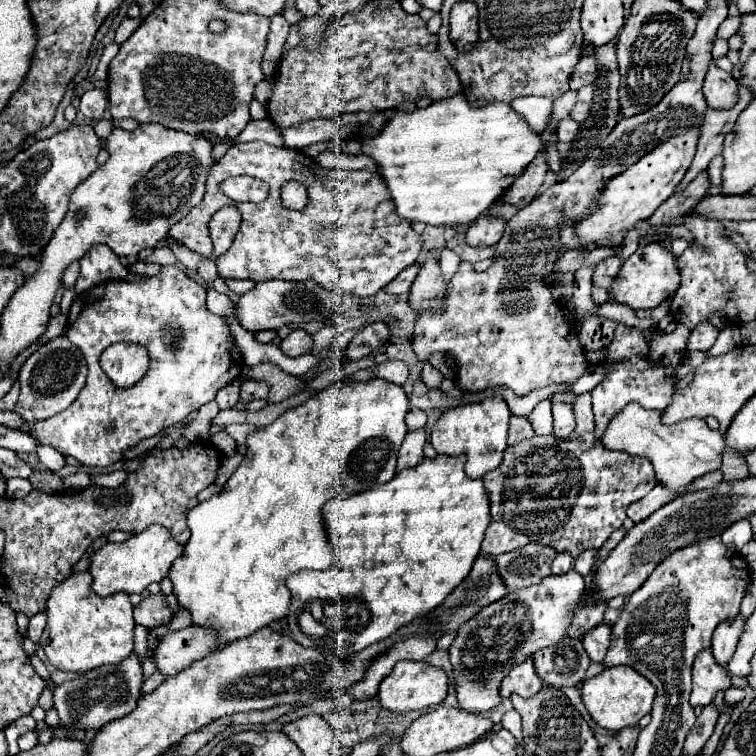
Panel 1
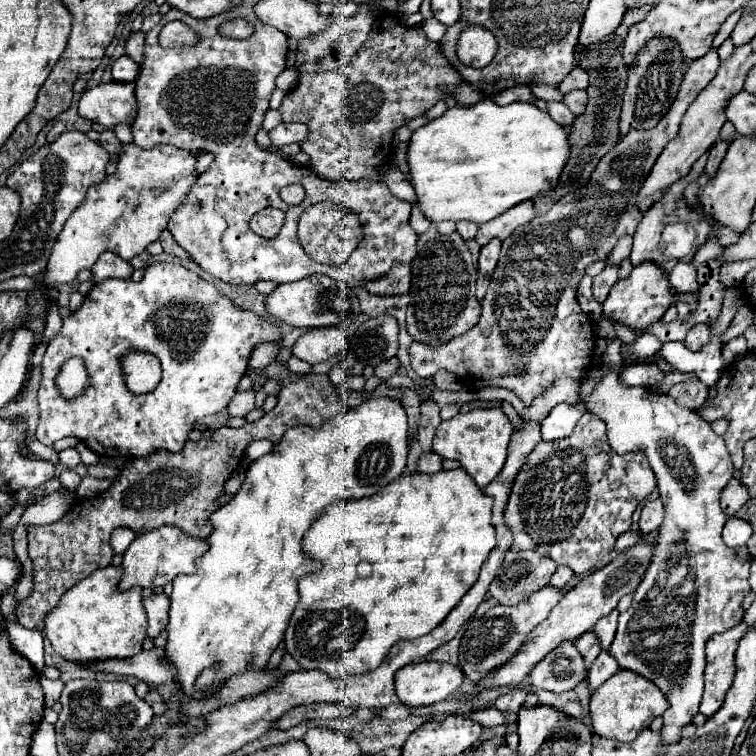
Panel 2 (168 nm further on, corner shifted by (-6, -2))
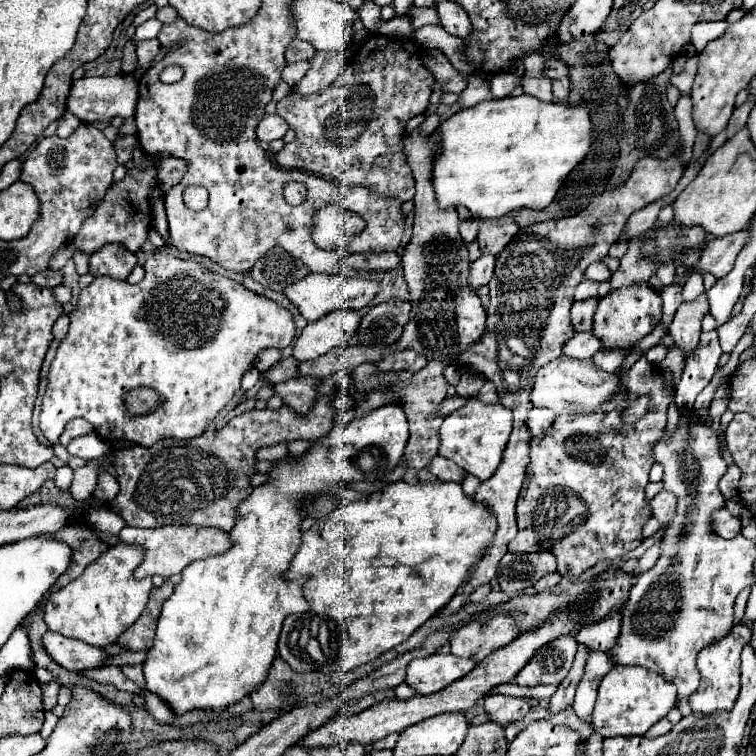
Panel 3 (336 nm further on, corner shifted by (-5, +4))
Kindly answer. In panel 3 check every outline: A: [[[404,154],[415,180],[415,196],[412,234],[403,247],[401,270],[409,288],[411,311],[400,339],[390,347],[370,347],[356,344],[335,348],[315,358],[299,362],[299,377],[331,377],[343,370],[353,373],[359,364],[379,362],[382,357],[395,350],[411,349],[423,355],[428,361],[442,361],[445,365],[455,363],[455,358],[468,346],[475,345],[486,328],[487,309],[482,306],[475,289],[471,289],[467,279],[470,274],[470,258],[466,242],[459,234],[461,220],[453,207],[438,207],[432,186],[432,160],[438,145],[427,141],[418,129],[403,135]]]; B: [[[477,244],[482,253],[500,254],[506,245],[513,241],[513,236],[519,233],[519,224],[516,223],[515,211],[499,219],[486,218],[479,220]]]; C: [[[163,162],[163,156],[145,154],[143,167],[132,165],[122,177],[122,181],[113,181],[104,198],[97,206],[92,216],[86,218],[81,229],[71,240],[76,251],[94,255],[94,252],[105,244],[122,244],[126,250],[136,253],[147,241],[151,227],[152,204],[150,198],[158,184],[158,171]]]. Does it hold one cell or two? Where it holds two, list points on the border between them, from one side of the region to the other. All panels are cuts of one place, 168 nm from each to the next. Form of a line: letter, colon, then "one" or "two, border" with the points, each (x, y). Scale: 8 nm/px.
A: one
B: one
C: one

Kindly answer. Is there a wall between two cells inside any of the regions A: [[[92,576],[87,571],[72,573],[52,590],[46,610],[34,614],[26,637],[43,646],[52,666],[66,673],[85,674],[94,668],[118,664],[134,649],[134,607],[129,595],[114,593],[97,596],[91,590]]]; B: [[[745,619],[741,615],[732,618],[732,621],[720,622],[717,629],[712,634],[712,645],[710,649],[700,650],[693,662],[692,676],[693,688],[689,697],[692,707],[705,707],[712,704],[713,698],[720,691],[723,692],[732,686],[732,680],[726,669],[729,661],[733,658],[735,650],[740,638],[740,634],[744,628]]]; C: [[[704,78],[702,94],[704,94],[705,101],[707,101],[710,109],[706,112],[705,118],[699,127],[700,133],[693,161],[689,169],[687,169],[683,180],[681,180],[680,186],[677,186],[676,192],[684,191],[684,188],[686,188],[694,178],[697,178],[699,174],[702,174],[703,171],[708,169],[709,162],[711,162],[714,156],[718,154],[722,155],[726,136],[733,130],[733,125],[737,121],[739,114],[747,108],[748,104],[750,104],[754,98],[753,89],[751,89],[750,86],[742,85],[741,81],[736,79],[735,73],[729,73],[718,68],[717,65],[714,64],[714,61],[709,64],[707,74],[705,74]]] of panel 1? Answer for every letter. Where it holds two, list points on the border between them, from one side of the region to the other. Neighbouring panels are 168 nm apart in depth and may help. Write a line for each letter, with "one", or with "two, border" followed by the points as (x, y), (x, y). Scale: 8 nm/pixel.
A: two, border (46, 610), (46, 624), (42, 629), (38, 642)
B: two, border (710, 648), (713, 659), (725, 669)
C: two, border (737, 80), (733, 104), (725, 108), (710, 109)

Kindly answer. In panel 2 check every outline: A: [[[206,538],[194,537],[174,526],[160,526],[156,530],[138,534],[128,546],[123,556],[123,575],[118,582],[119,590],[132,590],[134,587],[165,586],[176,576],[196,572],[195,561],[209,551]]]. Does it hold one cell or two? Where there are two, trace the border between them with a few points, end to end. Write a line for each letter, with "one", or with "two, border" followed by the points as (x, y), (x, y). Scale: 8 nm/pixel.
A: one

